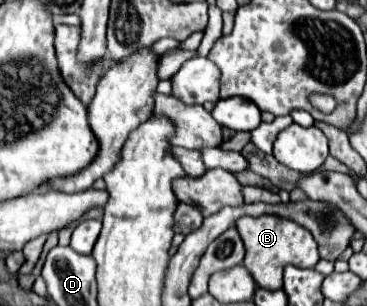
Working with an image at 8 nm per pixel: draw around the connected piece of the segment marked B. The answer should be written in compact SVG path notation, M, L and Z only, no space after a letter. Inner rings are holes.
M261 215L261 217L241 217L235 223L243 243L245 243L245 259L243 265L255 279L255 283L263 289L279 289L283 287L283 267L295 265L295 267L315 267L319 261L317 245L311 233L303 229L301 225L295 225L293 221L275 217L275 215Z

